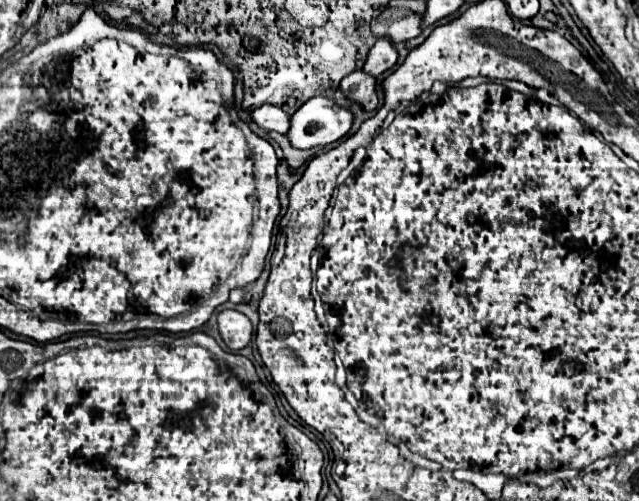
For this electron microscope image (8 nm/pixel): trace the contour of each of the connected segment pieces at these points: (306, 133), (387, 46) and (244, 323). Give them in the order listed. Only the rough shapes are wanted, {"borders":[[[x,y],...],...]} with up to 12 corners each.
{"borders":[[[325,96],[291,116],[293,148],[325,146],[345,136],[353,114]],[[389,40],[377,42],[365,60],[363,72],[379,76],[397,62]],[[237,310],[217,316],[223,342],[235,352],[249,344],[251,322]]]}

